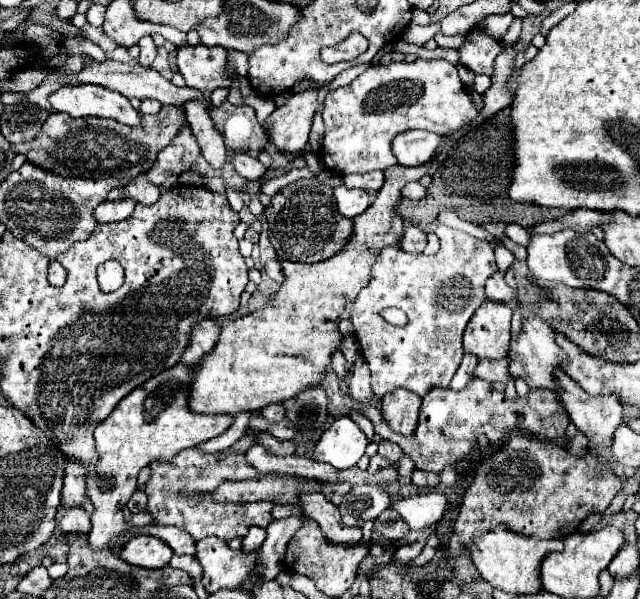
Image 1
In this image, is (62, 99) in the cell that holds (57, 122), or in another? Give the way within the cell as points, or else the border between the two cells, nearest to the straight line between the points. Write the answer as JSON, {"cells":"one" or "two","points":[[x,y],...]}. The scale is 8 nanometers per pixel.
{"cells":"two","points":[[53,112],[67,113],[68,115],[77,118],[94,116],[115,119],[116,121],[119,121],[120,123],[123,123],[127,126],[138,125]]}

